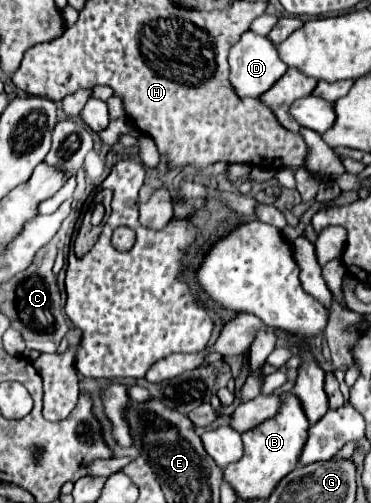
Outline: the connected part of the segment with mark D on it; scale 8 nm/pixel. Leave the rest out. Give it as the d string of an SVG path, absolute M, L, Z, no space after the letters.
M245 32L239 42L231 48L229 54L229 80L231 86L235 88L235 94L239 98L259 98L263 92L267 92L287 70L287 64L279 60L277 56L277 48L265 38L265 36L257 36L253 32Z

